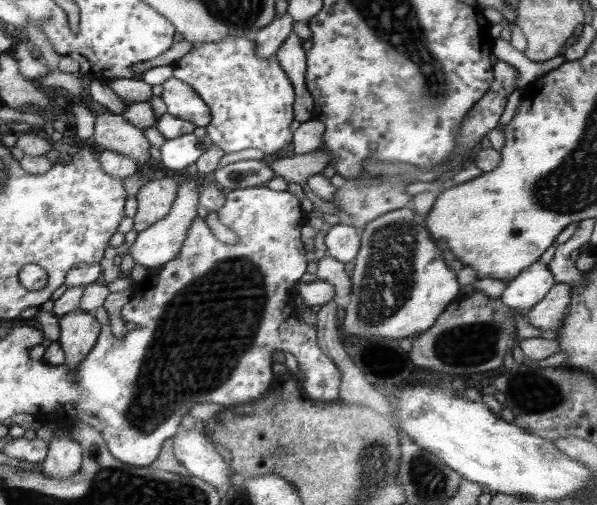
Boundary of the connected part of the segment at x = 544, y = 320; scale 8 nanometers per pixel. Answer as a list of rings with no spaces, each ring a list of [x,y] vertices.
[[[556,283],[547,293],[547,297],[538,305],[527,311],[524,317],[530,325],[538,327],[546,339],[555,339],[552,331],[557,330],[563,322],[570,303],[570,286]]]

